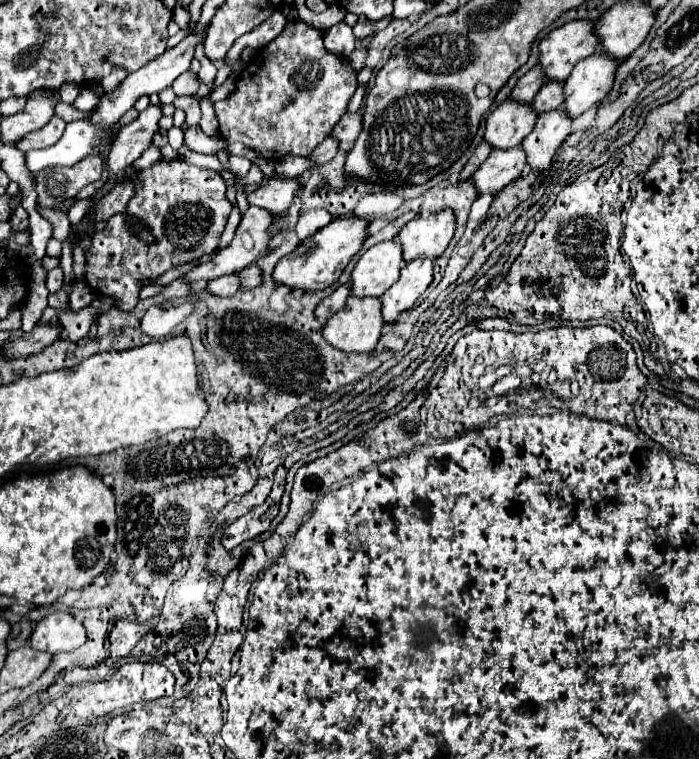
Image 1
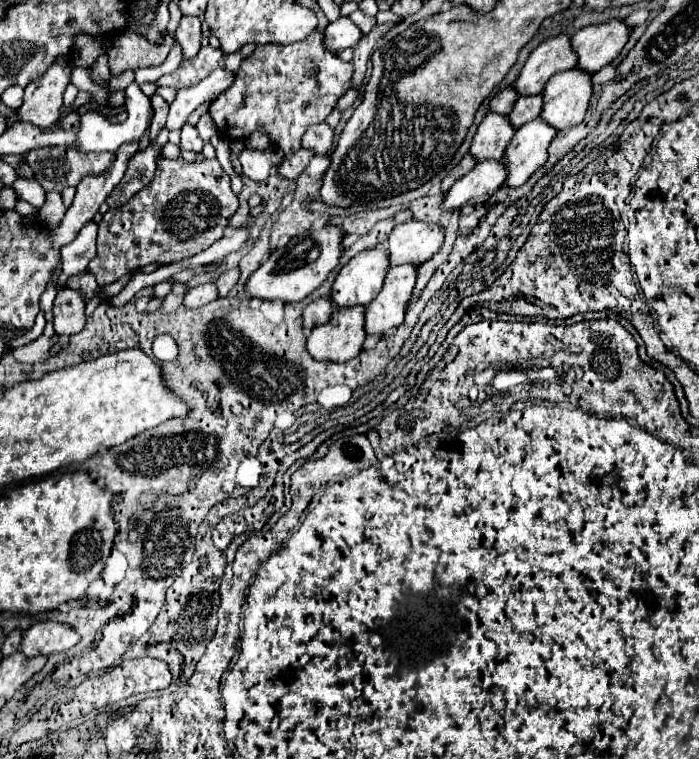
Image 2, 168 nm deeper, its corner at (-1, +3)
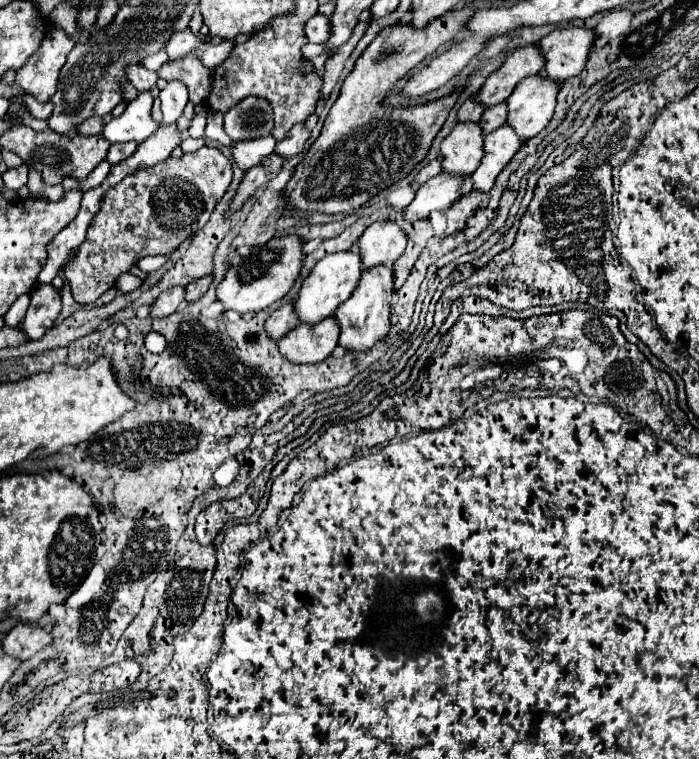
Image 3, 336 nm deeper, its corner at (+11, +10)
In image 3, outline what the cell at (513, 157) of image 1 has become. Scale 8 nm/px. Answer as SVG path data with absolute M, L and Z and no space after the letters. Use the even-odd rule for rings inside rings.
M440 172L432 180L428 180L420 192L416 192L416 198L412 204L406 208L406 220L416 222L422 218L428 218L428 214L436 210L450 208L458 198L460 198L460 188L462 188L464 176L450 174L450 172Z

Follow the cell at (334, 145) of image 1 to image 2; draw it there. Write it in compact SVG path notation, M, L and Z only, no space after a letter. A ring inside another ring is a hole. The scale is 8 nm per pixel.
M300 149L300 151L292 153L292 155L286 155L282 159L282 163L278 165L278 177L296 179L304 171L304 167L310 163L312 157L314 157L314 153L306 151L306 149Z

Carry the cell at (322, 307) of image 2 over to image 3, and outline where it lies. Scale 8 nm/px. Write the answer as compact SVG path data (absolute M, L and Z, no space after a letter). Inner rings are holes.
M288 302L284 306L280 306L276 312L270 314L270 318L266 320L266 332L272 336L272 338L282 338L284 334L288 334L292 328L296 328L300 324L298 316L296 316L296 310L292 308L294 302Z

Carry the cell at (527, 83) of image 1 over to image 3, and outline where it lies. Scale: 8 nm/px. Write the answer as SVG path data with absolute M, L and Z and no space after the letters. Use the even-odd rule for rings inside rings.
M472 96L472 98L468 98L468 100L460 106L460 110L458 110L458 120L460 120L460 122L468 122L468 120L478 122L478 120L482 118L484 110L486 110L486 106L480 104L480 102L476 102L476 98Z

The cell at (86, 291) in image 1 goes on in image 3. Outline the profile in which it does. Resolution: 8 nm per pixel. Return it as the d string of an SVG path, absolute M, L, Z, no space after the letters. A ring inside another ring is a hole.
M38 284L32 290L32 302L20 328L30 336L30 340L38 340L48 328L54 326L54 320L60 316L60 312L62 300L56 288L52 284Z

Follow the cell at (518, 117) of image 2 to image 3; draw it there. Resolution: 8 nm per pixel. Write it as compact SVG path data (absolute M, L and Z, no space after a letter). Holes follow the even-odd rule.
M502 102L492 108L486 108L486 112L480 118L480 126L482 126L484 134L488 134L488 132L500 128L506 122L506 118L508 118L508 104Z

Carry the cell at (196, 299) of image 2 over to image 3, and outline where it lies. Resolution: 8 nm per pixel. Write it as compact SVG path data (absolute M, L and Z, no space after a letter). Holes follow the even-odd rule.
M178 286L178 288L172 288L168 292L162 292L158 296L158 300L154 302L154 306L150 310L150 316L152 318L164 318L164 316L176 312L182 304L186 304L184 294L186 294L186 288L184 286Z

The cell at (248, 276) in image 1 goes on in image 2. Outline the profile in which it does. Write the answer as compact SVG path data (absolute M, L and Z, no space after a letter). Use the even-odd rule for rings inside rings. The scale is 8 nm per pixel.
M232 269L232 271L226 271L222 273L218 279L216 279L216 287L218 287L218 297L226 297L228 291L236 285L240 277L240 271L238 269Z

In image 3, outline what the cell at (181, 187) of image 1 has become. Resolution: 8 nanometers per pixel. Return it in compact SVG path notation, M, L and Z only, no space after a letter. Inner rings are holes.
M204 146L182 158L168 158L162 164L134 172L120 184L108 188L88 228L88 240L80 256L64 270L74 300L92 304L116 284L120 274L128 272L144 256L172 254L184 240L192 238L208 224L230 180L230 160L220 150Z

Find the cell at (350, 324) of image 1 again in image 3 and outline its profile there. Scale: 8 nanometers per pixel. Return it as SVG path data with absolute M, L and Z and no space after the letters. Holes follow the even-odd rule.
M334 316L318 324L300 324L284 338L280 338L278 346L284 358L294 364L316 364L332 354L338 346L340 324Z

